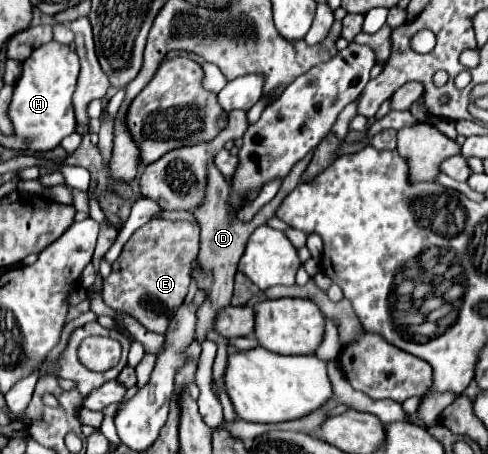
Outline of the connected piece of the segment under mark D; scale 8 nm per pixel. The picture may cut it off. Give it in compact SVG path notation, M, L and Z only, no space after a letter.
M214 161L208 163L208 187L204 191L204 203L200 203L200 207L196 207L196 211L192 211L192 215L196 217L196 221L202 227L202 235L200 235L200 253L198 253L198 265L192 271L192 277L198 283L198 289L202 289L206 293L206 301L198 307L196 315L198 315L198 323L196 323L196 341L202 343L206 339L206 333L214 329L214 319L216 313L230 305L232 299L232 283L234 283L234 275L236 275L236 267L240 261L240 255L244 253L246 241L250 237L250 233L264 225L270 217L274 217L276 207L282 203L282 199L286 197L286 187L282 185L278 195L266 203L252 221L244 223L240 221L236 215L232 215L232 211L228 211L228 195L222 195L222 191L228 191L228 183L224 179L224 175L216 169Z

